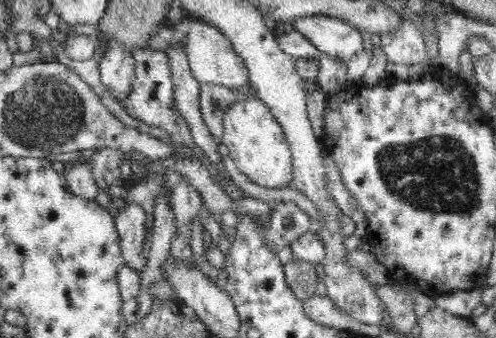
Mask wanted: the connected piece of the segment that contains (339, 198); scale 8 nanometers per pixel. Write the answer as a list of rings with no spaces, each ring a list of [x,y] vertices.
[[[326,146],[323,149],[323,157],[332,196],[334,196],[334,200],[338,204],[338,208],[342,210],[342,214],[348,216],[356,224],[356,231],[353,232],[353,236],[364,239],[365,231],[368,230],[368,219],[364,215],[364,210],[360,208],[356,198],[351,196],[346,187],[344,187],[340,171],[338,171],[338,167],[336,167],[336,163],[334,163]]]

